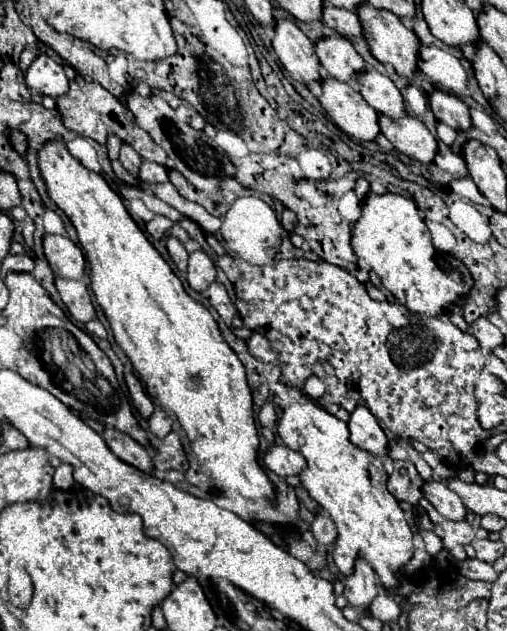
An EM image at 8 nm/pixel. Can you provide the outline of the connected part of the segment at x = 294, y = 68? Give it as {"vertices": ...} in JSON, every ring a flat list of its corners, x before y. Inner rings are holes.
{"vertices":[[286,18,276,20,272,48,294,80,302,84,318,80,318,58,314,52,314,42,294,22]]}

